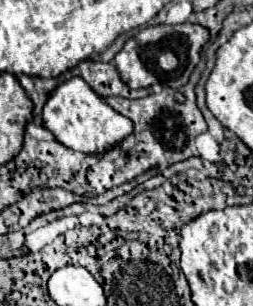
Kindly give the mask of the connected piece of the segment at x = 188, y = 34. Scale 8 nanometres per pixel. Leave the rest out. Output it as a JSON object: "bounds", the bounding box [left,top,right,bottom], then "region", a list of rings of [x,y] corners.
{"bounds":[114,22,210,90],"region":[[[192,22],[176,24],[176,26],[150,26],[140,30],[134,38],[130,38],[124,48],[116,54],[114,64],[120,72],[120,78],[130,88],[148,88],[152,84],[170,86],[174,90],[182,88],[196,64],[200,62],[200,50],[210,40],[208,28]]]}

